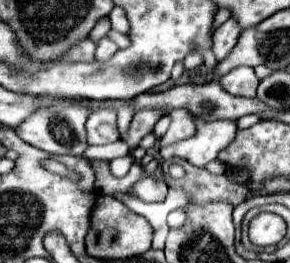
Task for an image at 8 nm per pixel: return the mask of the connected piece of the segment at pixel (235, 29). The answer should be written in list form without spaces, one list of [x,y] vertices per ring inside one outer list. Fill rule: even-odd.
[[[227,20],[223,26],[219,26],[215,30],[215,34],[213,34],[213,54],[215,54],[217,60],[225,58],[231,52],[239,34],[241,34],[241,28],[233,20]]]

